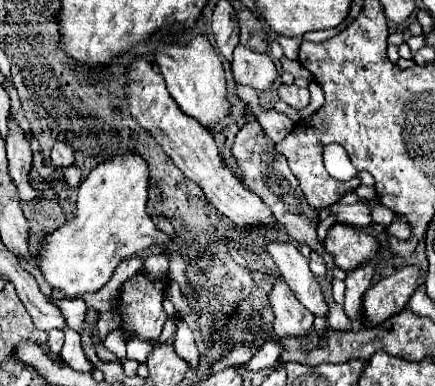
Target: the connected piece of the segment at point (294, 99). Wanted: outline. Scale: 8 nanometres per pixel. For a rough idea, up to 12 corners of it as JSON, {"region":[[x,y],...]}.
{"region":[[281,84],[277,94],[299,110],[309,104],[309,90]]}

